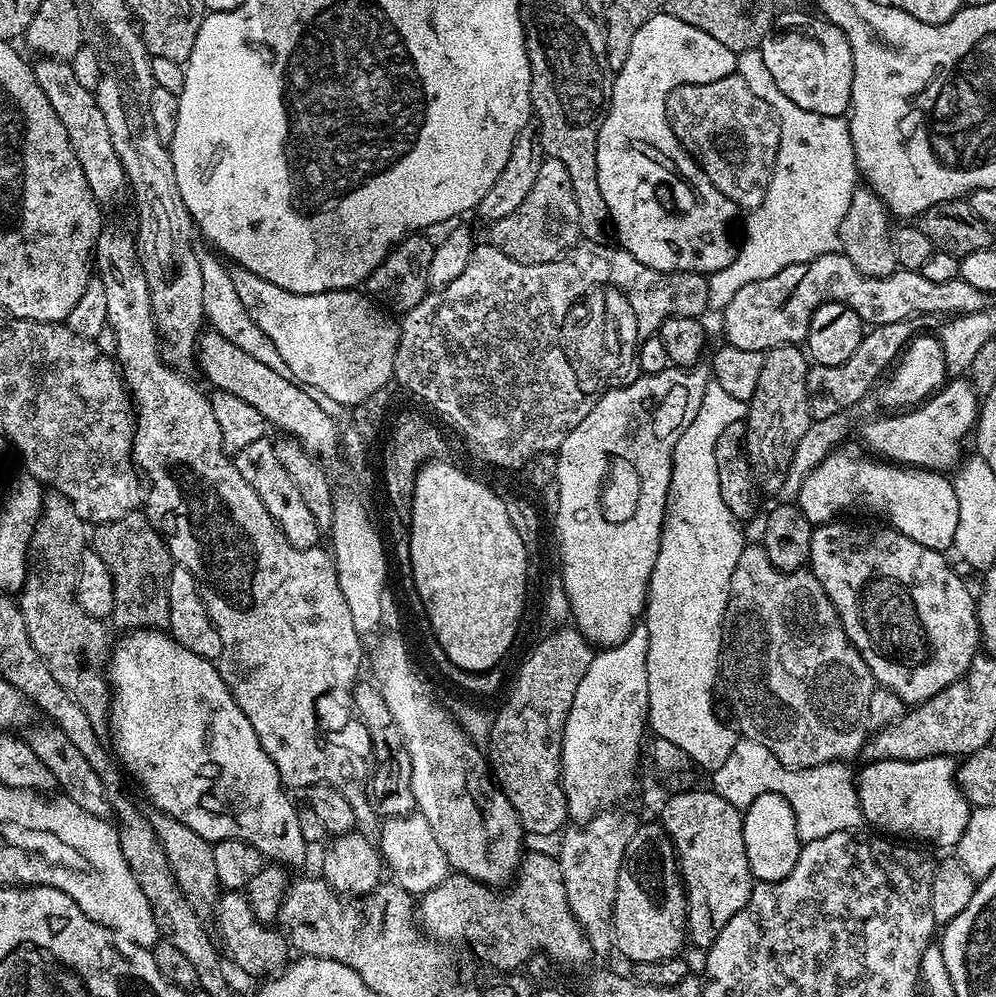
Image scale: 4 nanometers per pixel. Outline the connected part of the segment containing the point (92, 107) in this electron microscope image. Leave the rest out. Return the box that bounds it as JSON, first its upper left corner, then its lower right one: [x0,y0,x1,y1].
[34,58,129,206]

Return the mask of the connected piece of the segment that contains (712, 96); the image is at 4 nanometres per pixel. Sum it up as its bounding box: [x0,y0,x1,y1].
[668,74,780,210]

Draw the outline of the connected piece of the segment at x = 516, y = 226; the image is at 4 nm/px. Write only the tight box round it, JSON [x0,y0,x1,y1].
[490,158,581,264]

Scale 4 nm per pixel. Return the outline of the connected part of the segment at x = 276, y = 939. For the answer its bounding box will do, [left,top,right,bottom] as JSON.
[214,890,290,977]

